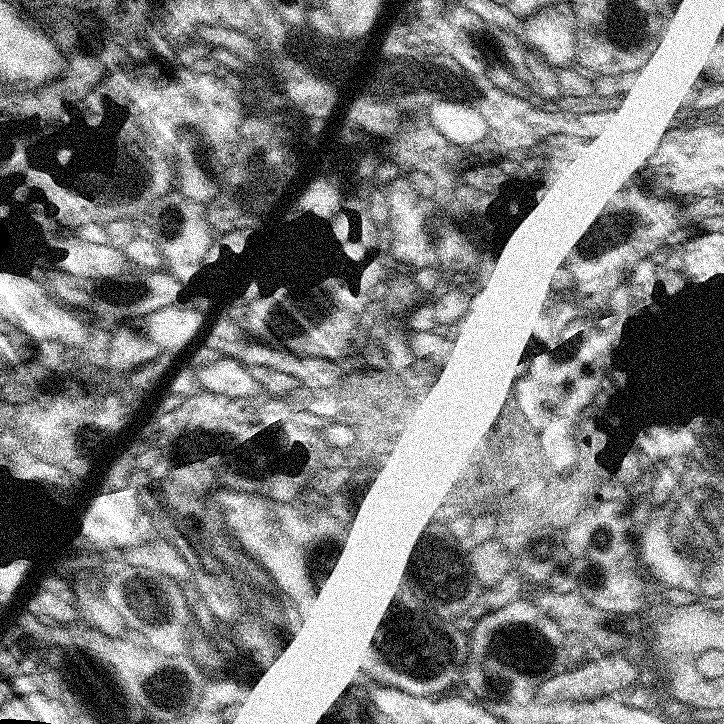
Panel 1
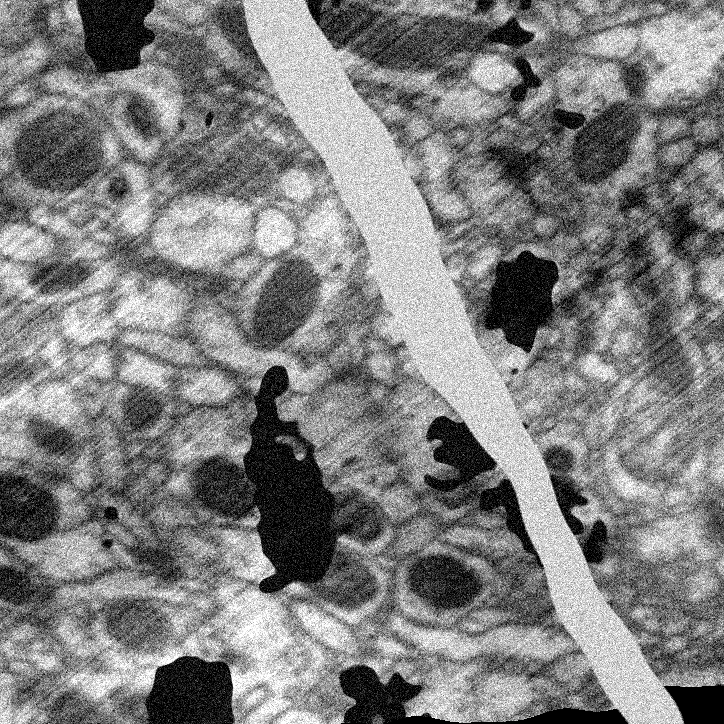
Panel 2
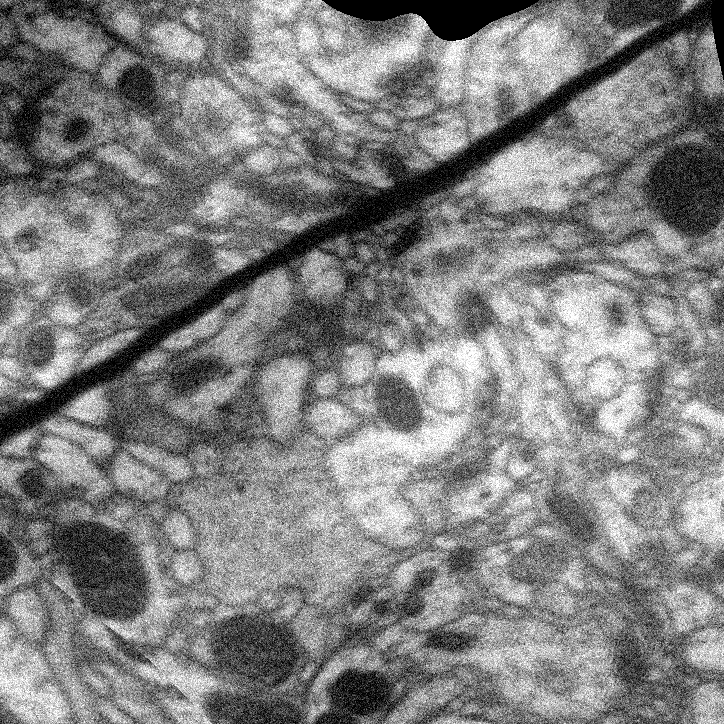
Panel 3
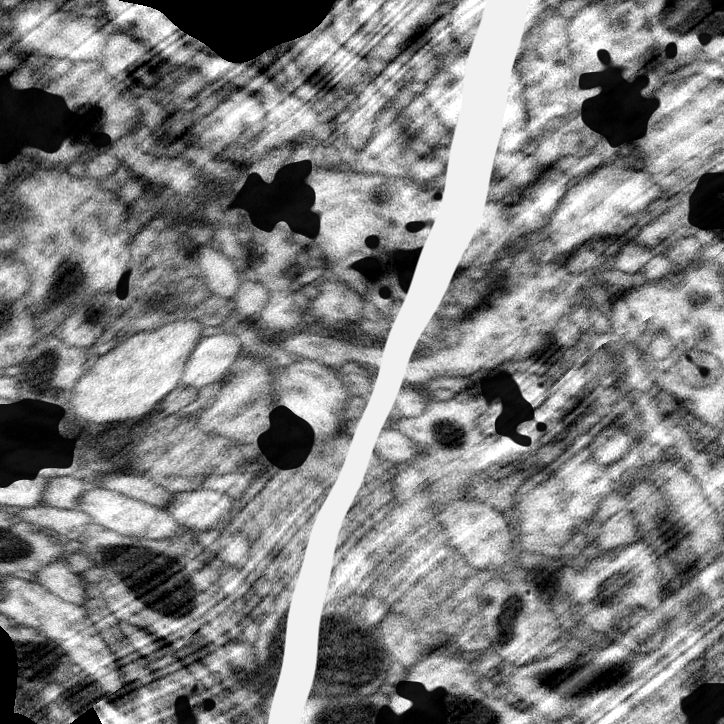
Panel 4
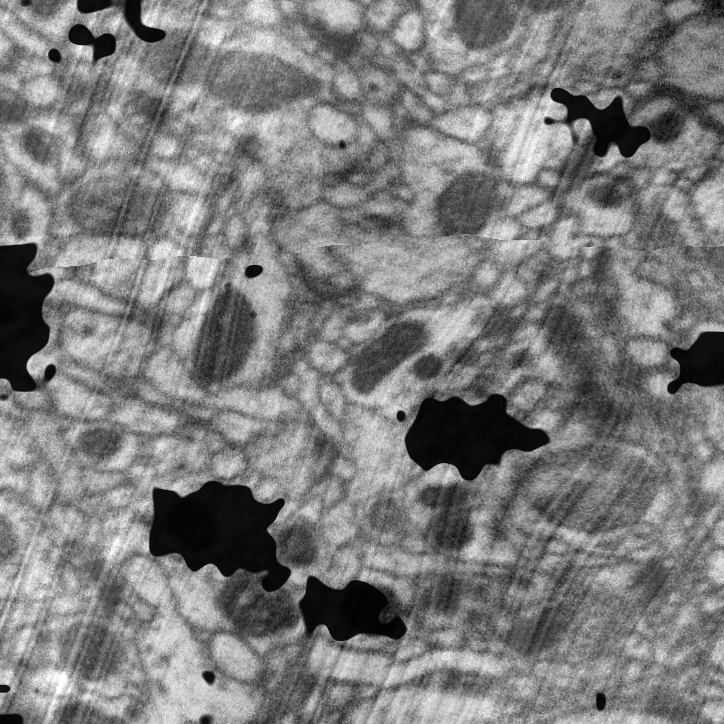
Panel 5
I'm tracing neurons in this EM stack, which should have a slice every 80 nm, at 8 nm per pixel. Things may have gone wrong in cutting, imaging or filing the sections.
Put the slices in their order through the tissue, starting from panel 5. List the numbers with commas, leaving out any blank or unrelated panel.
5, 2, 1, 3, 4

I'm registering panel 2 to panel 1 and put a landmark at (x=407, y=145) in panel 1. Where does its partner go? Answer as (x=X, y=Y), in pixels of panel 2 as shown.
(x=450, y=101)

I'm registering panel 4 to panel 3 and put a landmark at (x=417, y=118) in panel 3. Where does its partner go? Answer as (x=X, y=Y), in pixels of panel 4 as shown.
(x=429, y=79)

